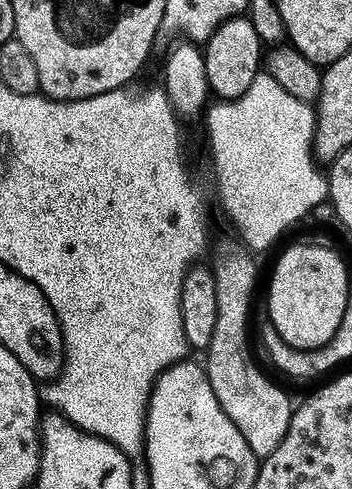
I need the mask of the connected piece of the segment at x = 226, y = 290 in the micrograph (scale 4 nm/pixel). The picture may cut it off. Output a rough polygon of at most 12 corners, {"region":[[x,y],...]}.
{"region":[[255,254],[214,257],[216,331],[204,368],[255,457],[280,447],[289,395],[250,354]]}

